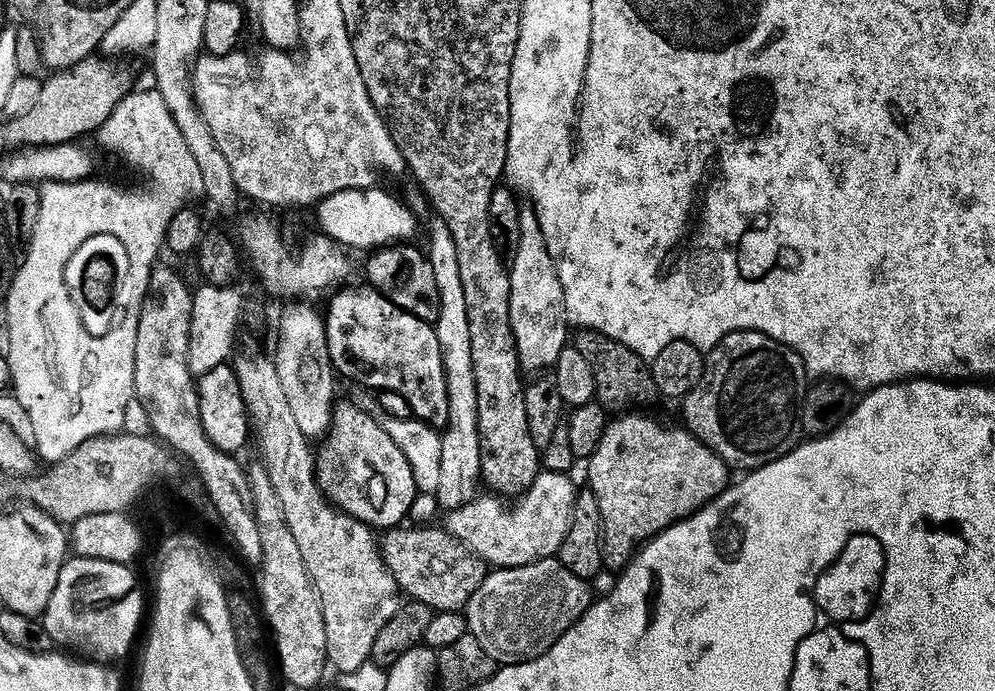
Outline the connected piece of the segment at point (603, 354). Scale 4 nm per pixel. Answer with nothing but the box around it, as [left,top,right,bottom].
[574,330,658,414]

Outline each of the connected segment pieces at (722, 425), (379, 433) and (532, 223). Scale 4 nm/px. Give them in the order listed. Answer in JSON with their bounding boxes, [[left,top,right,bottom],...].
[[682,332,809,469],[315,411,418,530],[510,202,569,374]]

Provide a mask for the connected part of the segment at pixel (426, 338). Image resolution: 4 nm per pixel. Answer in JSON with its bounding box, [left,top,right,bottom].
[326,286,442,404]

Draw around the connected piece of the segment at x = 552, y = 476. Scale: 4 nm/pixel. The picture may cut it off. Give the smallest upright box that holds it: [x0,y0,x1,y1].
[448,471,578,569]

